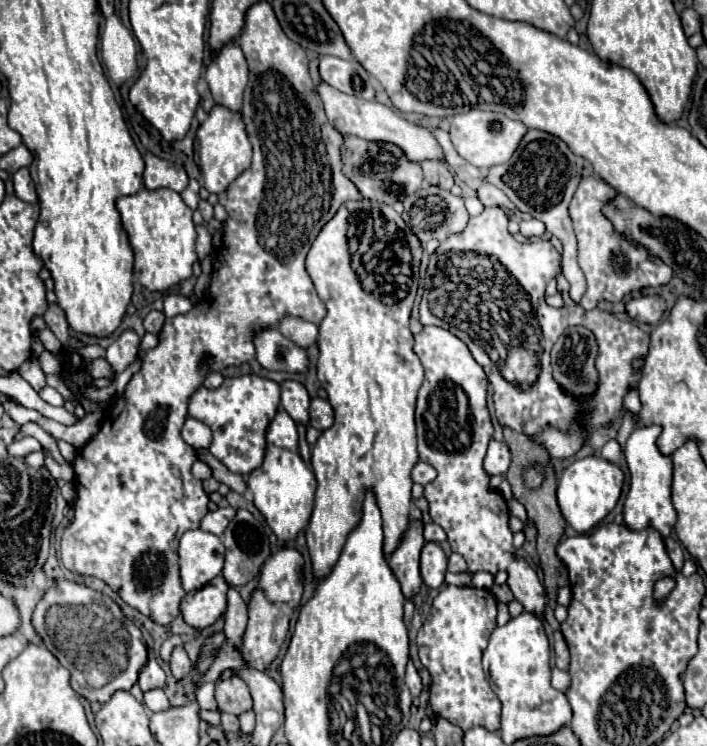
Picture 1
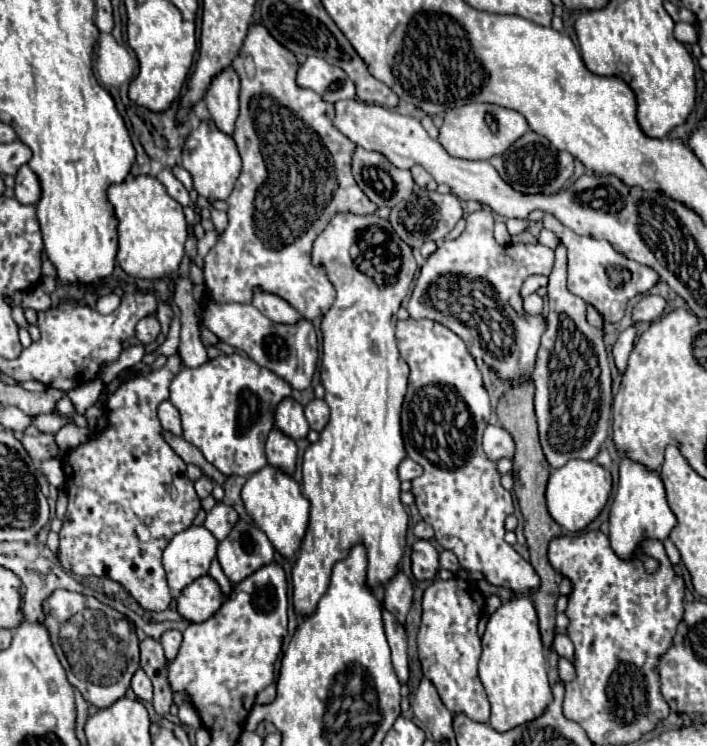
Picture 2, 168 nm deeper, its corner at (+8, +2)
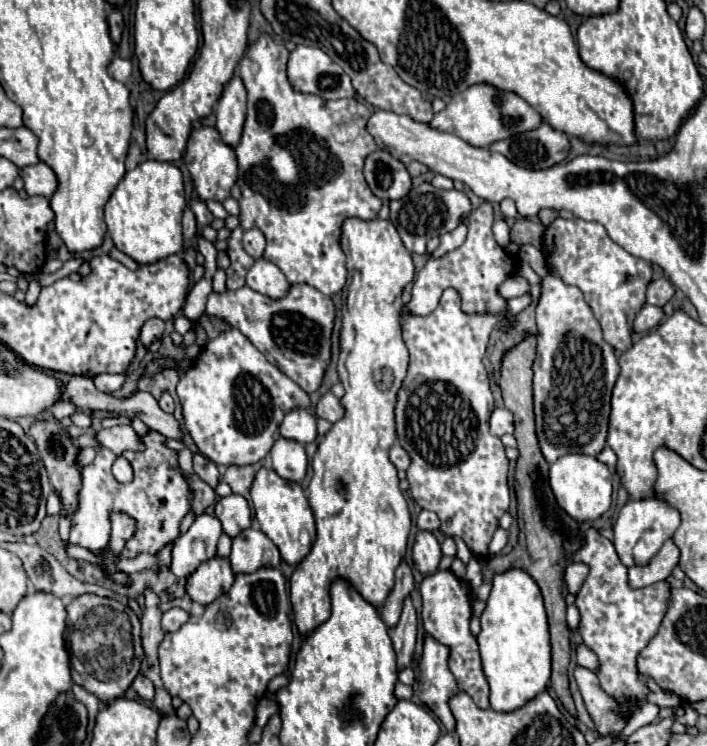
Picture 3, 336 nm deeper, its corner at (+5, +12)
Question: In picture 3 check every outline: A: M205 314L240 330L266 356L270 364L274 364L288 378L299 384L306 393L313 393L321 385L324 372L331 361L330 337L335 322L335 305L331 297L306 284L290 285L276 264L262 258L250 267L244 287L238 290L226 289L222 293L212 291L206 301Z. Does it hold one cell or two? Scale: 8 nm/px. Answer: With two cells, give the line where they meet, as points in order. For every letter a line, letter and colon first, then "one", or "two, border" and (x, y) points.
A: two, border (291, 285), (287, 293), (278, 299), (273, 299), (252, 290), (247, 285), (245, 286)

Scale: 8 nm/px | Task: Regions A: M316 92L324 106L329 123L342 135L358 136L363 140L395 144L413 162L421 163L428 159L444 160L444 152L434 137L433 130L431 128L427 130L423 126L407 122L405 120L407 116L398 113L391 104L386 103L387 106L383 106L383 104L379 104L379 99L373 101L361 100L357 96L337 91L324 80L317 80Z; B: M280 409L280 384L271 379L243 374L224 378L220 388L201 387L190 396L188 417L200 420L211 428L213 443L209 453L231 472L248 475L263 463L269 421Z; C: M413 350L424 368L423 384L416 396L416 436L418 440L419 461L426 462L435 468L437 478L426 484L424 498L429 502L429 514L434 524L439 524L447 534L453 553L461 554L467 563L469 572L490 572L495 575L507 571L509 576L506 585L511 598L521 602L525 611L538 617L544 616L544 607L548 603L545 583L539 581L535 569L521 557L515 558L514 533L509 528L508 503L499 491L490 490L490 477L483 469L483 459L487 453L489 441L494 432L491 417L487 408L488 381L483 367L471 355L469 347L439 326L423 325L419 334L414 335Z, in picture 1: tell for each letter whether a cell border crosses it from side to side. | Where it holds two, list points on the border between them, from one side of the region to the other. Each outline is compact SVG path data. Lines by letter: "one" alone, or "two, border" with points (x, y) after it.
A: one
B: one
C: one

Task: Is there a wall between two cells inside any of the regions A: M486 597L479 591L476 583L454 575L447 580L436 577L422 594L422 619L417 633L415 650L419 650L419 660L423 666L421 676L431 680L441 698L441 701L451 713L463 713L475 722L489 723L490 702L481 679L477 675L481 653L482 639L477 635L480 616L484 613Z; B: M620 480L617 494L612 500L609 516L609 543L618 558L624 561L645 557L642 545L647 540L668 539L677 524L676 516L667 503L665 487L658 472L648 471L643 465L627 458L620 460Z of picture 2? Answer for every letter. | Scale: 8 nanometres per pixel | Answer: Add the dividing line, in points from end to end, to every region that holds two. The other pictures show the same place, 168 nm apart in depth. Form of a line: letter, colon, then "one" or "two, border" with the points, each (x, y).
A: one
B: one

